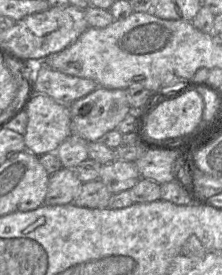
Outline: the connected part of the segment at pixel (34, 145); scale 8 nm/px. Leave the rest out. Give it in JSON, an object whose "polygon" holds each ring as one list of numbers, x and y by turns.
{"polygon":[[32,94,24,105,24,112,28,116,24,134,26,150,38,157,55,152,72,134,69,106,57,103,46,94]]}

